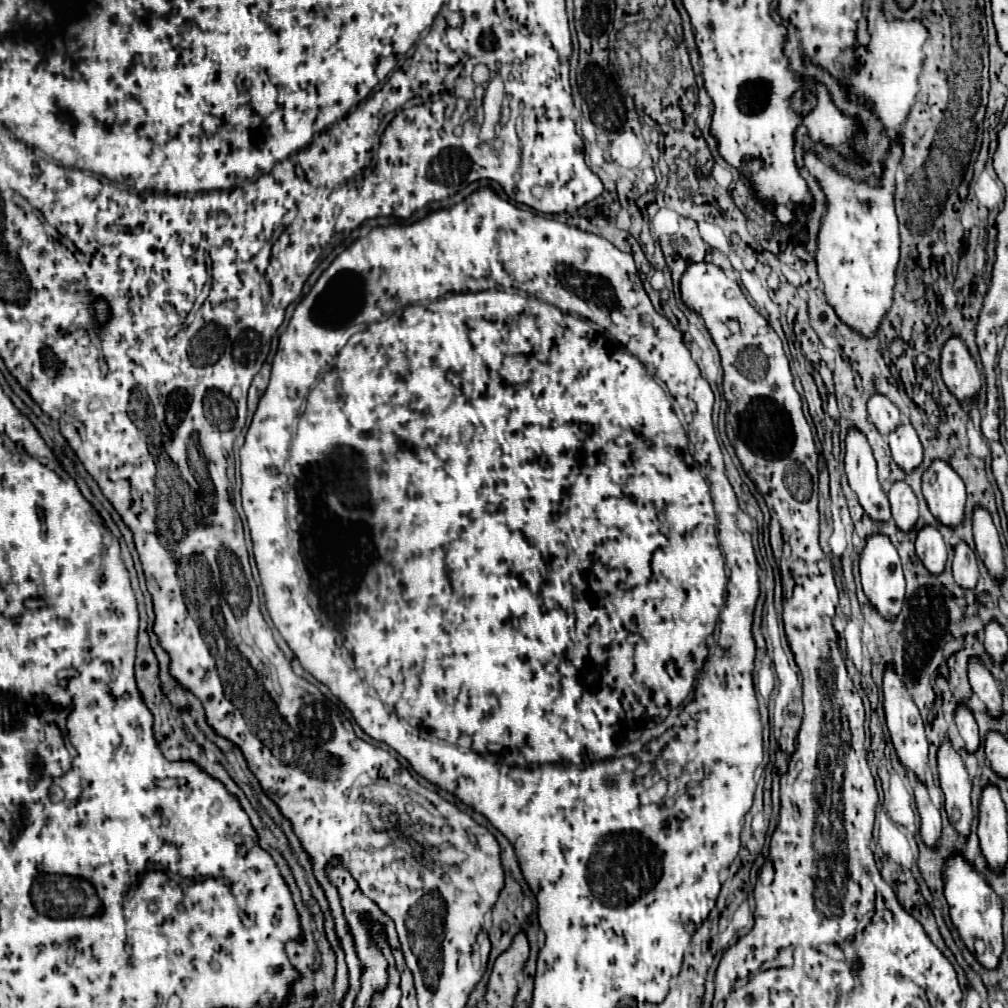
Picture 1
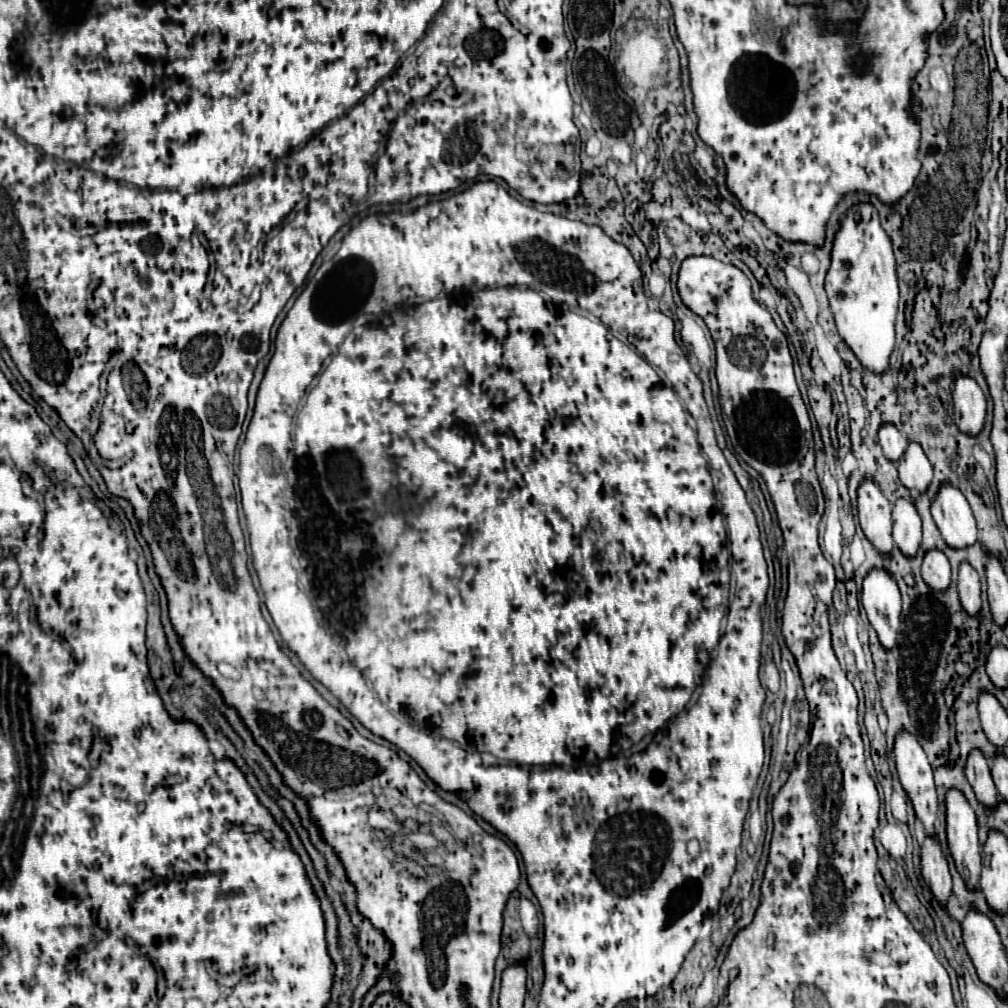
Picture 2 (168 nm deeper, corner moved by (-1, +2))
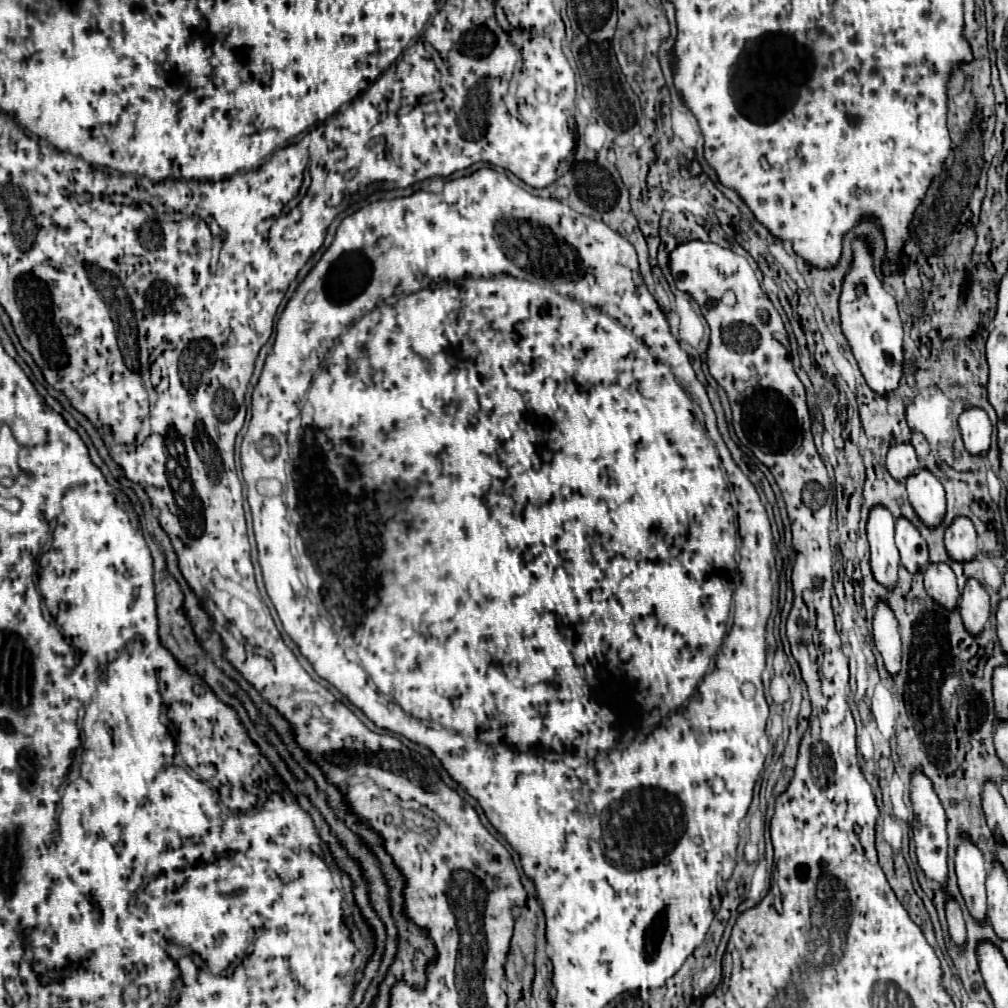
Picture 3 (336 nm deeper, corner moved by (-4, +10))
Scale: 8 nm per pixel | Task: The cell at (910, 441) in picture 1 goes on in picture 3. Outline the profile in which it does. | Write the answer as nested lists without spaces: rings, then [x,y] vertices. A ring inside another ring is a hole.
[[[920,470],[918,474],[906,480],[906,490],[908,490],[908,500],[918,518],[928,528],[940,526],[940,522],[946,516],[946,496],[940,480],[932,472]]]

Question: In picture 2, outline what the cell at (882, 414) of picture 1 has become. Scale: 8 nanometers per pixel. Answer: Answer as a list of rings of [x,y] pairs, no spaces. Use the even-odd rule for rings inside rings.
[[[885,422],[879,428],[879,444],[881,444],[887,458],[897,460],[903,454],[905,446],[907,446],[907,438],[903,438],[901,430],[895,424]]]

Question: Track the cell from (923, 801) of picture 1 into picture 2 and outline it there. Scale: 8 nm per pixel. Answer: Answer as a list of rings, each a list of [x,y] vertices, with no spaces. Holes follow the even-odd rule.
[[[925,836],[921,842],[921,870],[931,892],[945,906],[951,896],[951,874],[937,836]]]

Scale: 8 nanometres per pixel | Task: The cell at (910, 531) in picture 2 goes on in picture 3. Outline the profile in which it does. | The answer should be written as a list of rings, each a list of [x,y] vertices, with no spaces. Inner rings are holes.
[[[898,518],[896,522],[896,548],[900,552],[900,564],[916,574],[928,566],[928,548],[922,540],[920,532],[906,518]]]

